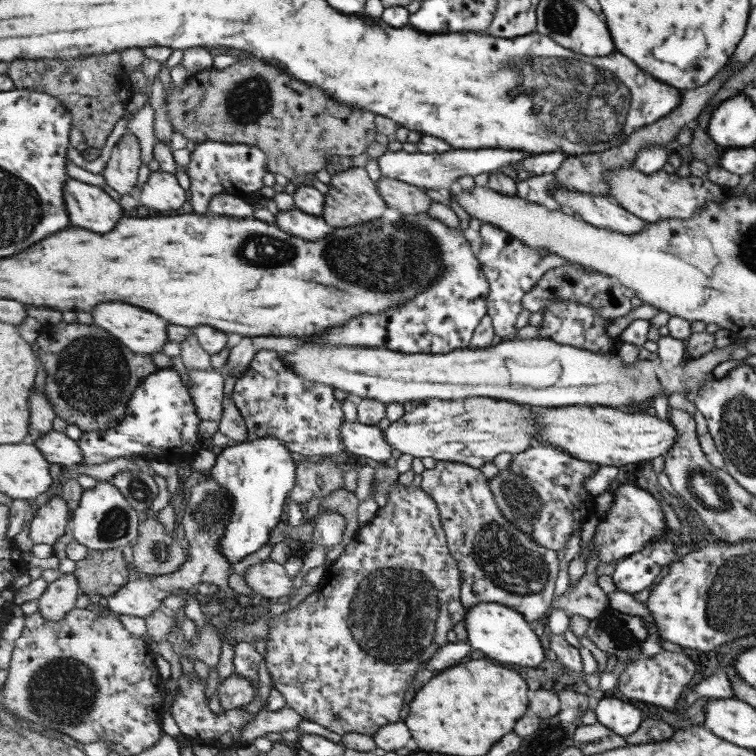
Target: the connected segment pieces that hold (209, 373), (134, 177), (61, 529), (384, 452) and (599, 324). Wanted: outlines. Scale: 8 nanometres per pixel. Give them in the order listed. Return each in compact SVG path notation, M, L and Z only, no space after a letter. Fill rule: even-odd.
M187 369L190 377L190 395L194 400L197 415L201 420L214 420L220 423L223 419L226 405L223 404L225 398L225 376L221 370L216 369Z
M135 134L122 136L111 152L111 159L101 173L106 184L122 195L131 195L135 185L139 185L141 162L141 144Z
M54 496L42 505L31 521L29 537L33 544L54 546L69 531L73 510L62 496Z
M345 421L340 435L344 438L346 450L355 455L369 457L381 464L393 456L391 443L377 425Z
M571 299L551 301L543 310L543 322L538 327L540 338L553 339L555 342L568 343L585 350L596 351L597 354L612 354L615 349L610 348L612 339L605 333L607 319L603 318L593 305L586 305Z

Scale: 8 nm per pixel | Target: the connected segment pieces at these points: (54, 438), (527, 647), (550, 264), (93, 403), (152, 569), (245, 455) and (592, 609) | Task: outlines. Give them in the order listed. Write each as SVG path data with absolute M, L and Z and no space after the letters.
M52 430L38 438L34 446L53 464L84 464L85 457L78 441L73 440L67 433Z
M484 602L479 606L467 608L468 617L467 633L469 644L476 652L485 658L505 663L507 666L539 668L545 660L545 650L539 636L533 632L534 624L528 622L520 611L509 608L499 603Z
M491 222L482 223L478 233L484 245L475 250L475 253L480 259L481 267L485 270L485 277L489 279L491 289L488 296L487 316L491 316L500 341L511 340L521 328L529 324L529 316L532 312L524 307L524 296L541 282L541 278L545 278L549 270L559 266L569 266L569 268L583 270L587 274L597 274L597 271L571 263L558 254L550 253L541 256L541 249L527 246L521 239L515 238L510 232Z
M63 321L47 326L33 346L47 372L45 390L54 412L87 432L120 425L140 382L159 370L150 354L133 352L108 330L87 324Z
M147 510L144 524L140 525L138 543L133 548L134 561L130 566L134 574L155 576L173 574L185 562L185 550L175 536L165 534L165 526L159 522L159 512Z
M263 437L257 441L229 443L217 456L210 470L234 500L233 518L226 525L222 551L234 566L269 543L273 528L281 522L285 504L296 485L298 456L279 437Z
M591 554L585 560L585 564L587 564L587 572L583 575L583 578L570 589L567 590L554 600L553 609L563 609L569 612L569 615L580 615L581 617L585 617L588 620L595 620L595 618L600 618L600 613L607 608L607 597L608 594L603 592L603 590L597 585L596 576L595 576L595 567L599 563L599 560L595 558L595 554L593 554L593 558L591 558Z

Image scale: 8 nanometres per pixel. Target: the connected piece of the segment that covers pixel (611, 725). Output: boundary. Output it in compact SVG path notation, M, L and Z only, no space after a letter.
M602 696L593 708L596 722L619 736L635 732L643 719L643 714L637 707L616 697Z

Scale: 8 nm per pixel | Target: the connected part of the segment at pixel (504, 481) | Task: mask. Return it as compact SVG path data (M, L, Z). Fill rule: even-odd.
M536 444L527 449L524 453L516 454L512 458L510 469L500 470L498 475L488 478L492 493L495 494L496 501L499 502L500 511L512 522L515 522L521 530L531 534L532 538L549 549L560 551L567 546L567 540L571 532L577 529L580 532L580 524L594 515L593 499L591 492L585 490L583 482L589 474L598 467L597 464L585 462L580 458L575 458L567 450L561 450L559 446L552 444Z

